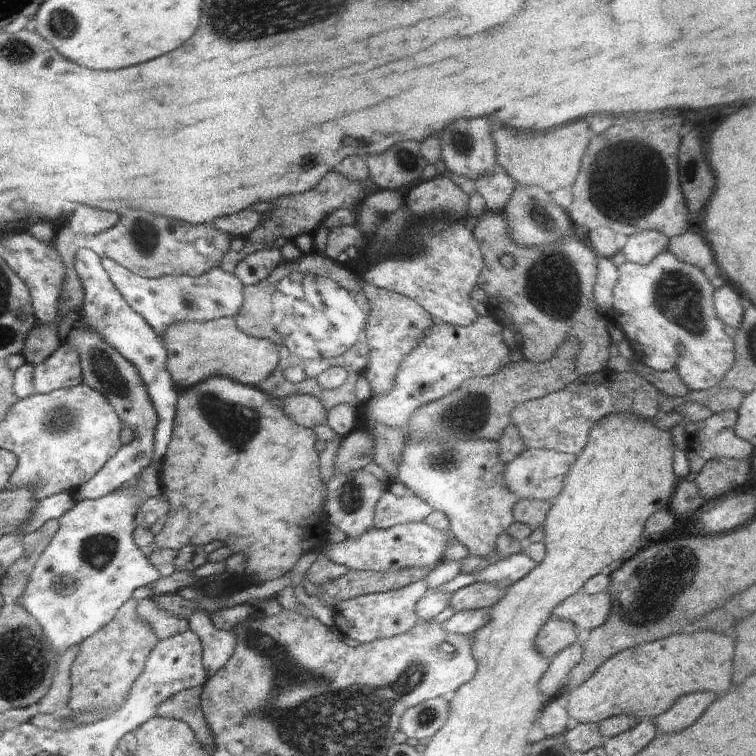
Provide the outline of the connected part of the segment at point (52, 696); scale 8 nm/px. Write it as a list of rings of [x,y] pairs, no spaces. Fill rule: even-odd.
[[[79,645],[68,648],[59,655],[58,668],[47,693],[37,703],[39,712],[61,716],[67,712],[71,691],[71,668],[78,654]]]

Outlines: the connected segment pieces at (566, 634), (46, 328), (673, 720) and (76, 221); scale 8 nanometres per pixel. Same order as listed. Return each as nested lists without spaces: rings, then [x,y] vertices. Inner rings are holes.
[[[548,618],[536,635],[536,650],[550,661],[561,650],[577,643],[577,633],[572,622]]]
[[[38,322],[29,330],[21,354],[26,361],[35,366],[44,362],[57,349],[59,343],[59,326],[57,322]]]
[[[694,692],[682,696],[668,712],[656,718],[655,726],[658,726],[662,732],[680,732],[690,724],[694,724],[716,698],[718,696],[712,692]]]
[[[78,206],[72,214],[70,230],[76,234],[96,234],[112,228],[118,222],[118,216],[114,212],[90,208],[90,206]]]

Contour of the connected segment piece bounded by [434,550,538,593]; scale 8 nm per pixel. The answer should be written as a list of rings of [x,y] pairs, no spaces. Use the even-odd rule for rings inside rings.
[[[521,550],[519,553],[514,553],[509,557],[489,563],[486,568],[482,568],[482,570],[475,573],[470,573],[469,575],[460,574],[453,580],[434,589],[434,591],[453,593],[459,588],[478,581],[488,581],[508,587],[524,578],[537,565],[538,563],[534,558],[528,556],[524,550]]]

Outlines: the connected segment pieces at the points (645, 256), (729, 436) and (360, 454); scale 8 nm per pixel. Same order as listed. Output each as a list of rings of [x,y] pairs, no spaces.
[[[645,230],[630,235],[622,252],[626,260],[648,264],[660,251],[669,248],[669,237],[657,230]]]
[[[724,411],[713,413],[701,421],[688,421],[684,430],[686,436],[686,449],[684,450],[688,460],[690,461],[691,472],[699,472],[699,470],[709,460],[720,457],[728,457],[732,459],[750,459],[754,454],[753,444],[743,441],[737,437],[734,430],[738,418],[737,411]]]
[[[370,429],[365,431],[352,431],[340,440],[334,472],[357,471],[371,461],[374,452],[373,434]]]

